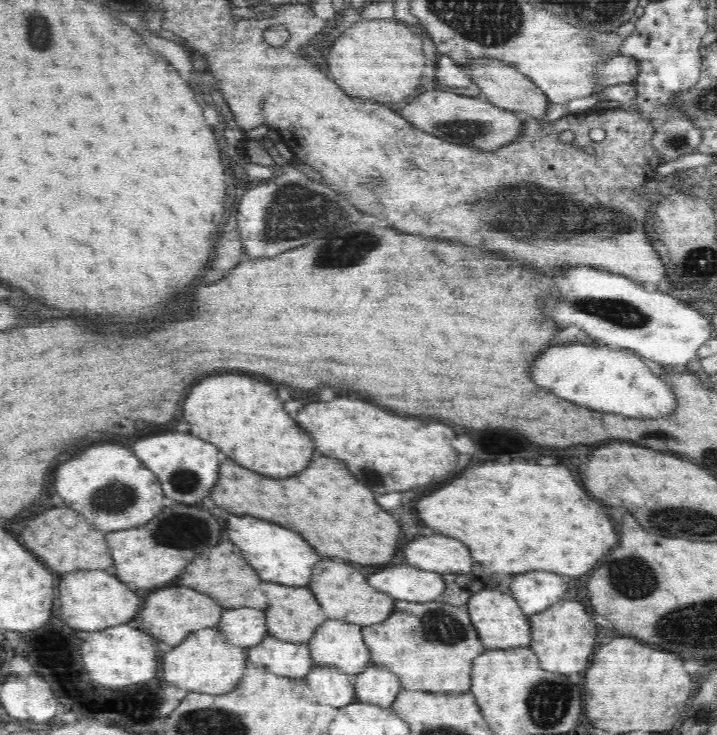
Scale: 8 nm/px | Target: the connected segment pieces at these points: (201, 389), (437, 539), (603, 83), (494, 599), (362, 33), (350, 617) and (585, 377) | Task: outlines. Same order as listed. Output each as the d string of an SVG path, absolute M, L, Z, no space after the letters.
M222 374L200 380L184 402L184 418L190 424L190 434L206 438L222 450L222 458L232 458L248 470L282 478L282 474L296 474L310 462L314 442L284 410L272 386L240 374Z
M430 536L430 538L416 538L404 548L406 562L420 570L452 574L462 572L470 574L474 560L470 558L470 550L462 546L462 542L446 536Z
M624 55L610 58L606 62L600 62L596 66L596 79L598 79L598 88L596 92L616 86L616 84L628 84L632 82L639 73L639 64L634 57L627 57Z
M480 590L467 602L471 623L475 626L479 639L486 649L506 650L514 647L530 647L531 628L529 616L522 612L517 600L499 590Z
M401 19L364 20L347 28L325 51L329 77L348 95L390 106L418 90L426 56L420 37Z
M322 560L314 570L309 589L322 605L327 619L337 619L364 627L382 622L394 610L395 599L370 586L370 583L366 582L366 574L350 564Z
M574 344L566 348L550 348L536 360L532 376L538 386L556 396L582 404L600 412L624 414L630 418L660 418L676 408L676 398L664 380L656 378L648 366L628 350L610 350L608 346Z

